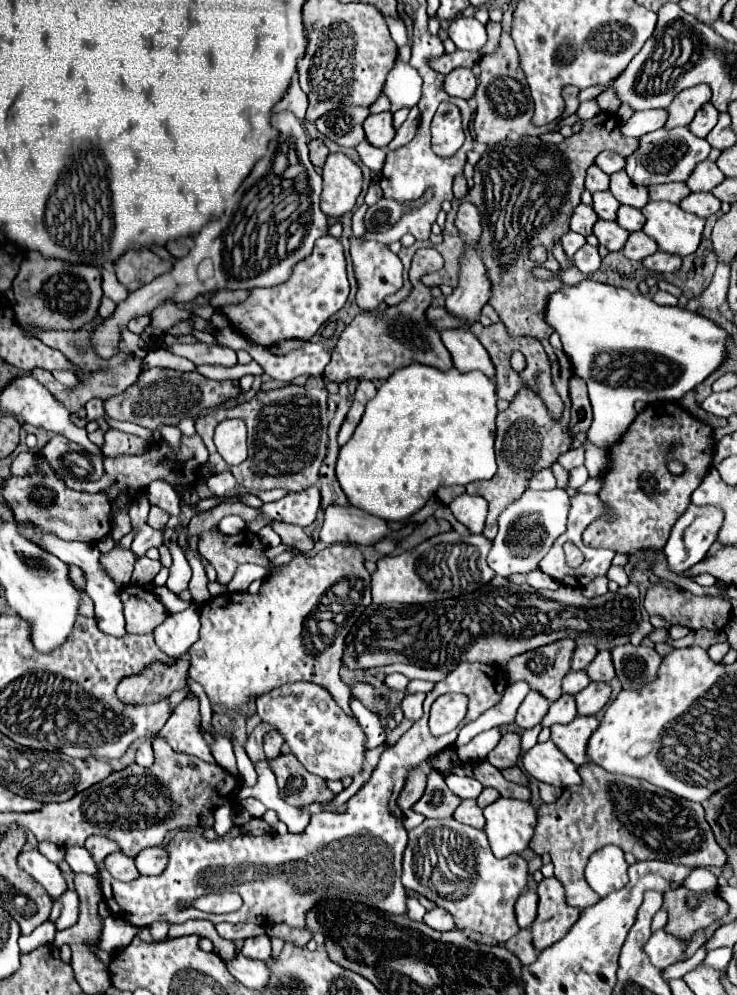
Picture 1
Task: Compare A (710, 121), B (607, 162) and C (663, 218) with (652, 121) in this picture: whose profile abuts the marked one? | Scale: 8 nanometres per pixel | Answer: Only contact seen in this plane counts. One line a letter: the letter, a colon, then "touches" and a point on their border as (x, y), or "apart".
A: apart
B: apart
C: apart

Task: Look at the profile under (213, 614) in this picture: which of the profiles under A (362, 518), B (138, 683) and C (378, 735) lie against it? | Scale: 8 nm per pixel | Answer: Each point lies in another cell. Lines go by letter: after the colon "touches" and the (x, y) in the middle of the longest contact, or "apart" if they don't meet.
A: touches (344, 543)
B: touches (188, 667)
C: touches (351, 708)

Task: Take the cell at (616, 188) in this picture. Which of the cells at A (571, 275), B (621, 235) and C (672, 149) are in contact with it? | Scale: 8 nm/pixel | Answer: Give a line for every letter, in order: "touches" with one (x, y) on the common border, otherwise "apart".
A: apart
B: apart
C: touches (632, 181)

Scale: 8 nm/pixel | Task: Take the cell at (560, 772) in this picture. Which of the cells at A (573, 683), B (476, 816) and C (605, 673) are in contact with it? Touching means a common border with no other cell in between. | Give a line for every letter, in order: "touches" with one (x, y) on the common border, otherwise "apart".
A: apart
B: apart
C: apart

